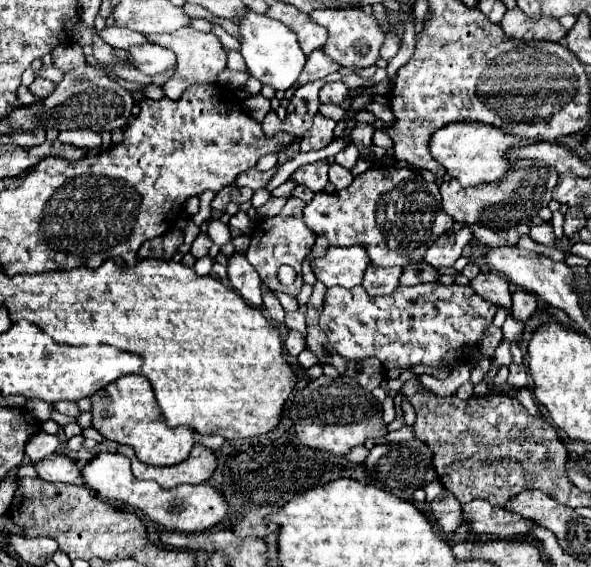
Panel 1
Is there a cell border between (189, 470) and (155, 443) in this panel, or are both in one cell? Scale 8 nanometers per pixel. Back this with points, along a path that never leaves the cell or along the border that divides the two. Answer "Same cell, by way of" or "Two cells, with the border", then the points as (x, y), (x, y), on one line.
Two cells, with the border (119, 445), (133, 447), (137, 458), (146, 465), (169, 467), (183, 463), (189, 457), (196, 441)

